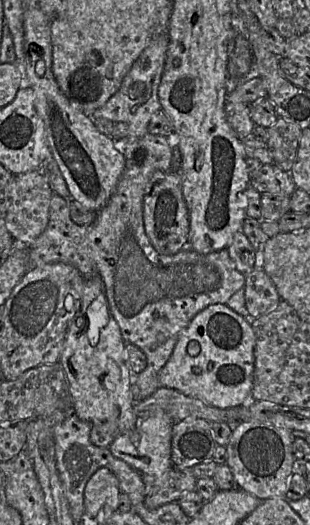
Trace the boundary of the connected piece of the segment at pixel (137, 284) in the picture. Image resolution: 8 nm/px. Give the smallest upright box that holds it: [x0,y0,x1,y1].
[28,32,245,400]

